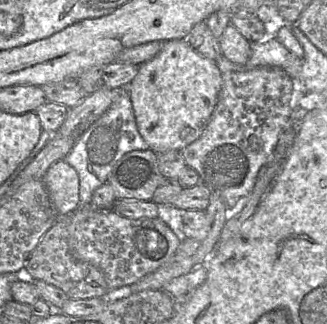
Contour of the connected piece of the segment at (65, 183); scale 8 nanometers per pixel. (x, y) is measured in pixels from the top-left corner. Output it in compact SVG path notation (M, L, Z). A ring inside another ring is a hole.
M65 160L55 162L42 178L58 216L74 211L79 205L79 176Z

